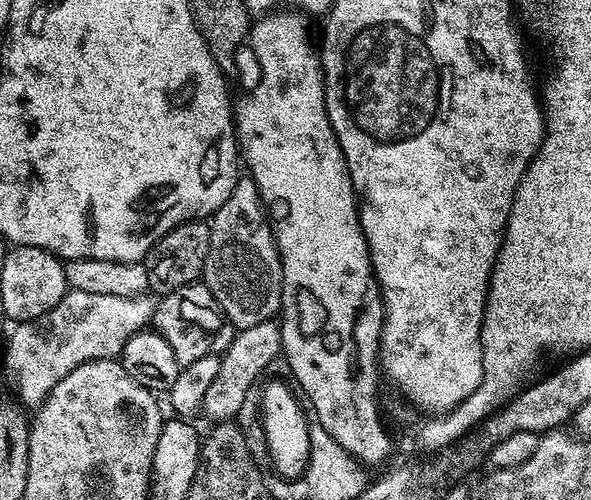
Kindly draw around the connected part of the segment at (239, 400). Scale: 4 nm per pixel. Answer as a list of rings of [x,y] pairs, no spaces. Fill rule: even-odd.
[[[274,319],[238,331],[220,355],[219,376],[215,376],[211,388],[207,388],[204,413],[209,413],[214,423],[236,419],[236,414],[244,408],[253,385],[260,380],[261,373],[279,358],[281,353],[281,327]]]

